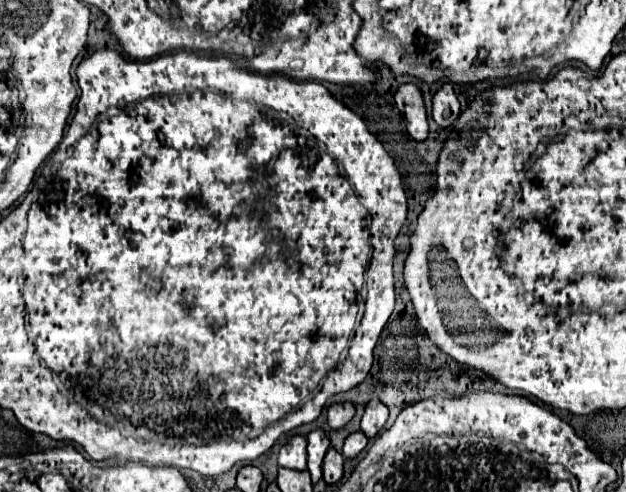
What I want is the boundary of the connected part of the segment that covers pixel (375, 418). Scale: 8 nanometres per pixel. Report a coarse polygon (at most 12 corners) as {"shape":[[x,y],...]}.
{"shape":[[372,398],[362,416],[366,438],[378,436],[388,420],[388,408]]}

